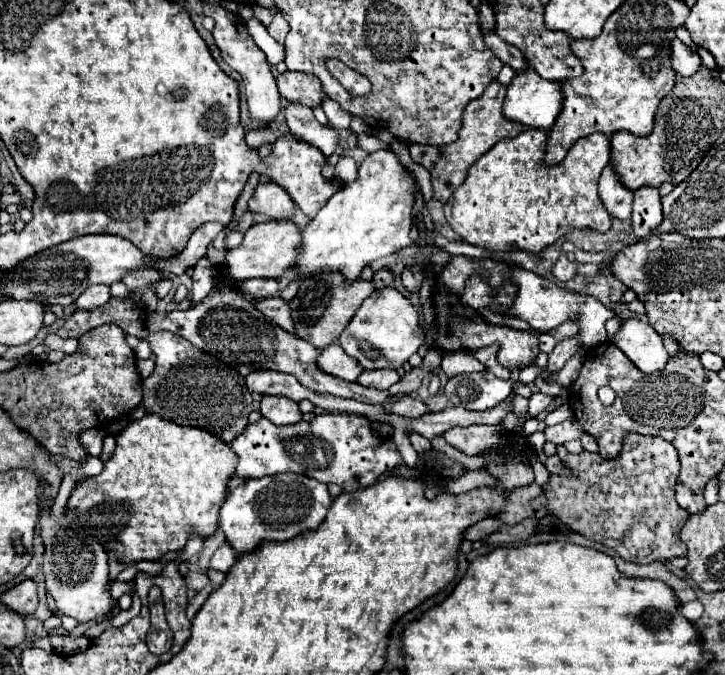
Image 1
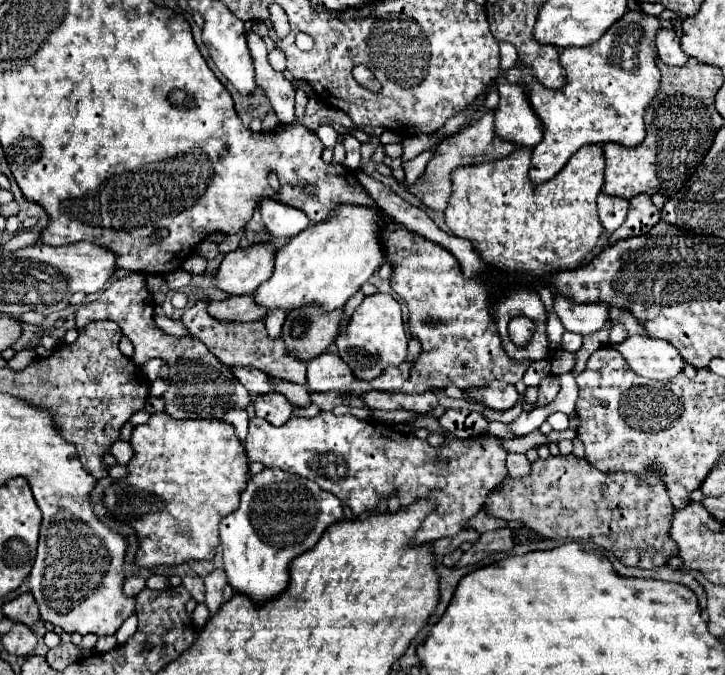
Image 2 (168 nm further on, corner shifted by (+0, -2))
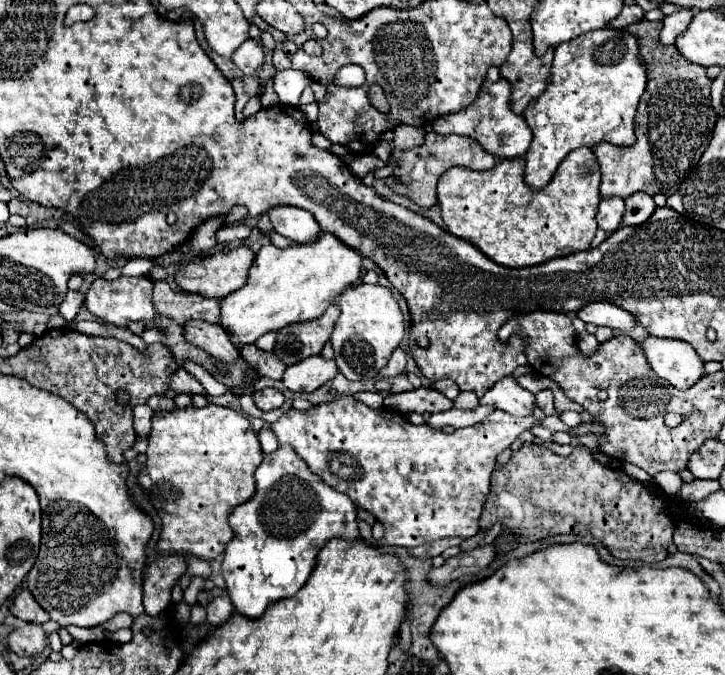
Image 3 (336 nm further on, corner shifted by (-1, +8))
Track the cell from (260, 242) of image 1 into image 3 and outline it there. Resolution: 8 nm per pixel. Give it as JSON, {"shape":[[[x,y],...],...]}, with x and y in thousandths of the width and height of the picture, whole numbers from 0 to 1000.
{"shape":[[[330,361],[319,370],[297,373],[291,379],[283,379],[250,394],[250,400],[241,406],[241,415],[255,433],[277,436],[286,441],[308,441],[341,421],[343,397],[349,394],[349,388],[352,388],[352,373],[341,361]]]}

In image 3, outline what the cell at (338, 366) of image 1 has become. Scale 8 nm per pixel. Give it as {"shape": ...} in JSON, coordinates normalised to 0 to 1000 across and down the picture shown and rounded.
{"shape":[[[426,527],[412,539],[404,539],[390,554],[393,575],[404,581],[432,581],[443,575],[448,566],[459,563],[468,554],[462,533],[451,533],[446,527]]]}

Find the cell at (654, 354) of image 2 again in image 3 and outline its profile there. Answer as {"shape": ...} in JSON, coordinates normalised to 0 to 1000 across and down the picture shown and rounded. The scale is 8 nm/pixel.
{"shape":[[[892,498],[884,507],[892,536],[906,557],[931,569],[931,575],[950,575],[970,557],[970,533],[953,510],[931,501]]]}

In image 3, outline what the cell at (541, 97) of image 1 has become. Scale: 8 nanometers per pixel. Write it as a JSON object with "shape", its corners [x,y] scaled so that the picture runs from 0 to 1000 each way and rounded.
{"shape":[[[687,119],[674,127],[672,136],[663,136],[650,154],[650,160],[641,160],[639,166],[628,172],[608,172],[597,184],[589,187],[589,196],[603,196],[603,199],[644,199],[655,201],[661,213],[666,213],[674,225],[683,225],[688,234],[716,234],[724,231],[730,213],[732,213],[732,190],[721,178],[719,169],[710,169],[705,163],[705,121]]]}

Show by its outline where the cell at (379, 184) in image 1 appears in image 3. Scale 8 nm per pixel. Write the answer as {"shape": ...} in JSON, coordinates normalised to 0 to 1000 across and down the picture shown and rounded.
{"shape":[[[443,344],[434,359],[426,361],[401,361],[396,367],[382,367],[377,361],[366,361],[352,382],[352,391],[343,403],[343,415],[319,439],[305,444],[305,483],[313,489],[319,507],[332,516],[338,510],[349,510],[360,495],[371,489],[385,489],[401,477],[421,477],[440,471],[484,421],[490,421],[498,409],[501,379],[495,370],[479,364],[457,344]]]}

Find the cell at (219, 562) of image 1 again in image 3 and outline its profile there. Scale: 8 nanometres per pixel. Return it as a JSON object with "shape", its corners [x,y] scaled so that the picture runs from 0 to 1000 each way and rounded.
{"shape":[[[299,883],[286,892],[283,904],[286,904],[286,921],[291,927],[302,927],[321,910],[321,892],[316,889],[316,883]]]}

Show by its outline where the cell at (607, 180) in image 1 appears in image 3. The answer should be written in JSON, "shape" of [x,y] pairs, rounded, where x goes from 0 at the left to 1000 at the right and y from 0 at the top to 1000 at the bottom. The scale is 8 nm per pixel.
{"shape":[[[854,290],[846,293],[832,293],[826,302],[826,314],[823,314],[823,332],[829,341],[834,341],[837,347],[848,344],[857,335],[857,323],[862,314],[862,299]]]}

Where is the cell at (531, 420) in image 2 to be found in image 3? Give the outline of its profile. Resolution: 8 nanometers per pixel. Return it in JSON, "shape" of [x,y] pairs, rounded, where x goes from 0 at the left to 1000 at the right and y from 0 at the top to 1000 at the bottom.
{"shape":[[[473,587],[473,590],[465,590],[465,593],[457,593],[457,596],[448,596],[448,599],[440,599],[437,604],[426,604],[426,607],[396,607],[382,625],[374,628],[374,640],[382,646],[385,652],[385,661],[404,661],[404,667],[410,670],[410,676],[415,681],[421,681],[421,687],[426,690],[426,696],[432,702],[437,702],[440,708],[448,711],[448,717],[454,717],[457,723],[479,732],[487,747],[492,753],[501,753],[501,756],[509,756],[528,779],[531,779],[531,806],[539,806],[539,809],[559,809],[559,812],[572,812],[578,806],[589,806],[589,803],[597,803],[597,800],[606,800],[606,797],[614,797],[614,794],[636,794],[636,797],[647,797],[652,791],[658,791],[661,785],[661,764],[663,764],[663,756],[666,756],[666,741],[674,729],[674,711],[677,711],[677,702],[683,696],[683,684],[686,684],[686,676],[699,667],[724,637],[732,637],[735,631],[752,631],[757,634],[760,640],[781,640],[786,646],[793,647],[794,643],[786,640],[785,633],[778,628],[771,619],[752,619],[752,622],[741,622],[738,616],[705,616],[699,610],[688,610],[683,607],[677,616],[672,616],[666,625],[661,628],[652,628],[652,631],[644,631],[644,634],[633,634],[628,637],[625,643],[614,643],[608,637],[597,637],[592,634],[589,628],[583,631],[572,631],[567,628],[564,622],[556,622],[556,616],[545,607],[534,607],[534,604],[523,604],[523,607],[514,607],[509,601],[503,601],[501,596],[490,593],[487,587]]]}

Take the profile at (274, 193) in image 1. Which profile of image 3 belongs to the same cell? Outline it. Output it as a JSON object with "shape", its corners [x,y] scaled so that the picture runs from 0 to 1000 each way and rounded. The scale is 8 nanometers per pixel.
{"shape":[[[379,305],[368,317],[371,317],[377,338],[388,350],[404,359],[415,361],[418,356],[434,356],[434,350],[440,350],[443,344],[434,320],[410,305]]]}

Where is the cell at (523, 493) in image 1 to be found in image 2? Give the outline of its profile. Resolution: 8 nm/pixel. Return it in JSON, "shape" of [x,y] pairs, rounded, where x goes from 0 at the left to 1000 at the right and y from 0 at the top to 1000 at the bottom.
{"shape":[[[662,756],[662,761],[648,770],[648,779],[654,779],[657,788],[668,791],[668,788],[676,788],[676,785],[684,785],[684,782],[695,782],[698,773],[695,770],[687,770],[687,767],[681,770],[681,764],[676,764],[668,756]]]}

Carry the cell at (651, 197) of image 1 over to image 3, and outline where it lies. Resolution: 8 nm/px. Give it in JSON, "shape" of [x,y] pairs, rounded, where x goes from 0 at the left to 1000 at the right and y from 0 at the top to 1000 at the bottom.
{"shape":[[[876,284],[870,293],[862,293],[862,320],[859,332],[862,335],[879,335],[887,332],[901,314],[903,314],[903,299],[901,290],[890,284]]]}

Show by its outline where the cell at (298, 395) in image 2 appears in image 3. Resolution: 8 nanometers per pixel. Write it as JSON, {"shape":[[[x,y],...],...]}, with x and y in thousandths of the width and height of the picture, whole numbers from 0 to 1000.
{"shape":[[[352,510],[335,513],[332,530],[341,539],[346,539],[357,551],[357,557],[368,557],[368,560],[377,560],[377,563],[388,563],[388,557],[393,554],[393,545],[396,545],[379,521],[357,519]]]}

